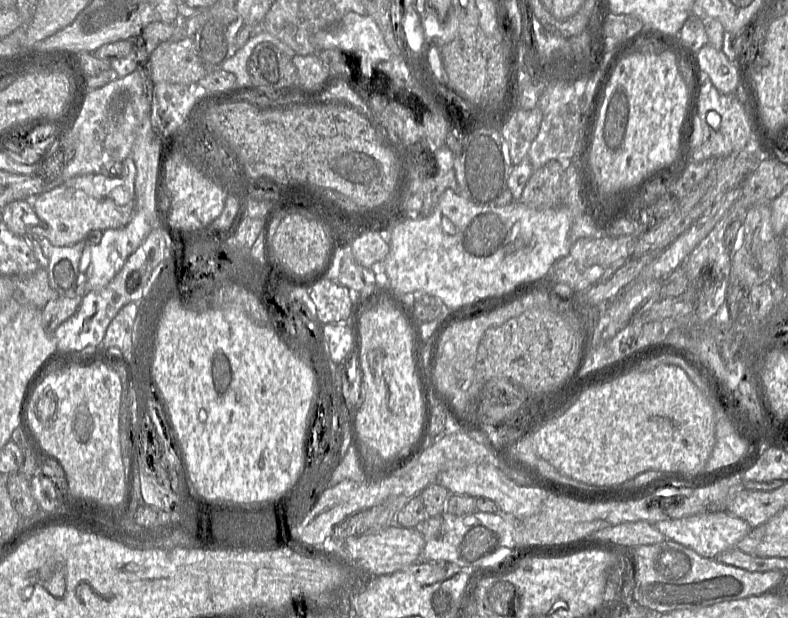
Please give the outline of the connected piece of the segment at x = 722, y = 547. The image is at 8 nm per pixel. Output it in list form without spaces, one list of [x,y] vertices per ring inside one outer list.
[[[726,511],[695,514],[688,517],[664,520],[655,527],[668,539],[692,549],[702,557],[715,559],[720,553],[736,548],[753,529],[746,521]]]

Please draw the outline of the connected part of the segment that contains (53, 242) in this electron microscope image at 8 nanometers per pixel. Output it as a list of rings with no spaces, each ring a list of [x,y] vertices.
[[[130,154],[122,163],[121,175],[78,175],[33,198],[33,209],[41,225],[31,227],[23,237],[30,244],[40,267],[47,268],[54,247],[70,246],[95,231],[118,229],[128,223],[134,208],[136,166]]]

